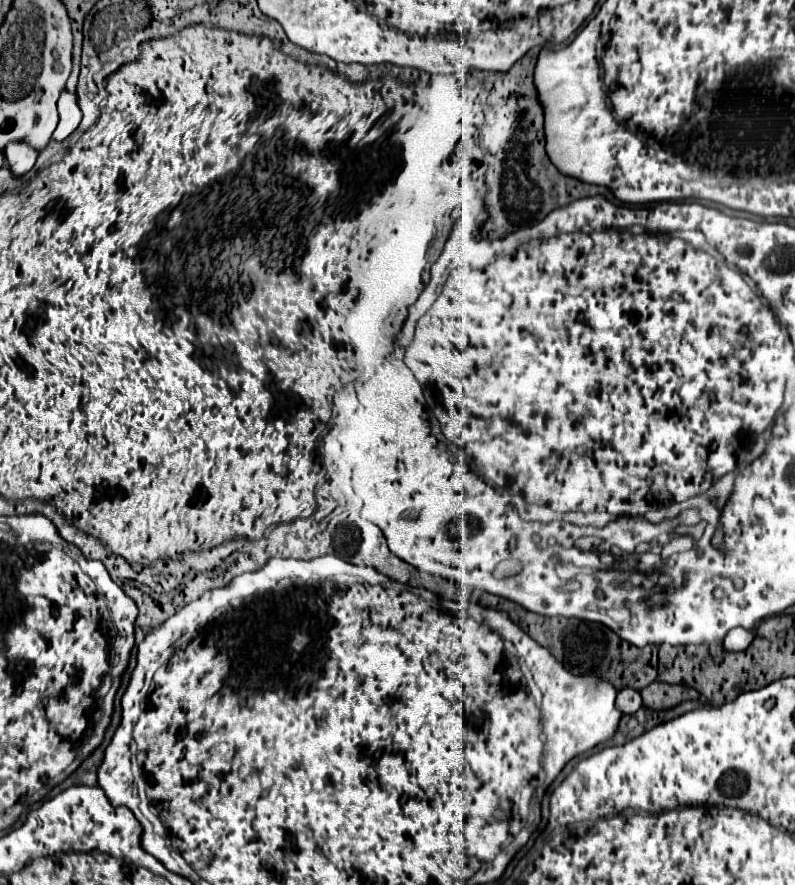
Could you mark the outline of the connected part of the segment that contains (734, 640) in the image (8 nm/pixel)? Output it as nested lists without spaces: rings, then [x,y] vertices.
[[[733,629],[725,637],[723,647],[729,653],[739,653],[739,651],[745,651],[751,645],[751,641],[753,641],[753,633],[749,633],[747,629]]]

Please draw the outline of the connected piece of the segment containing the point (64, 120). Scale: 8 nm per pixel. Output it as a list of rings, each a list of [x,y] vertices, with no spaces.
[[[67,91],[61,93],[57,107],[59,107],[59,123],[57,123],[57,129],[53,131],[51,139],[63,141],[65,137],[69,137],[77,129],[77,125],[81,121],[81,109],[77,105],[77,97]]]

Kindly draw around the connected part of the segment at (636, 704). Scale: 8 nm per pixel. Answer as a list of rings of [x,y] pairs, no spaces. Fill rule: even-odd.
[[[621,689],[617,693],[617,707],[623,711],[623,713],[635,713],[639,707],[641,707],[641,695],[639,691],[635,689]]]

